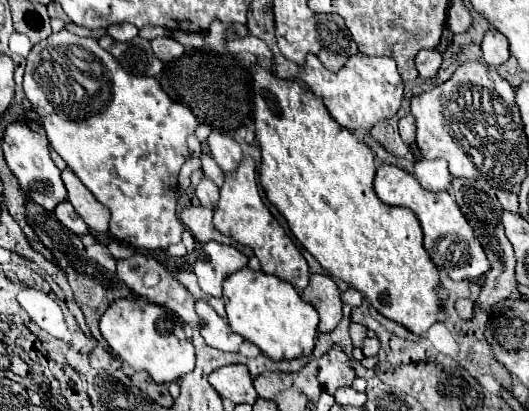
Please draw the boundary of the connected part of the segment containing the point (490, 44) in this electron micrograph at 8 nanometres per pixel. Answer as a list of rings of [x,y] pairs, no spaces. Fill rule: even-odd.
[[[494,27],[486,31],[486,35],[482,39],[482,51],[484,51],[484,61],[492,67],[502,65],[510,57],[506,37]]]

